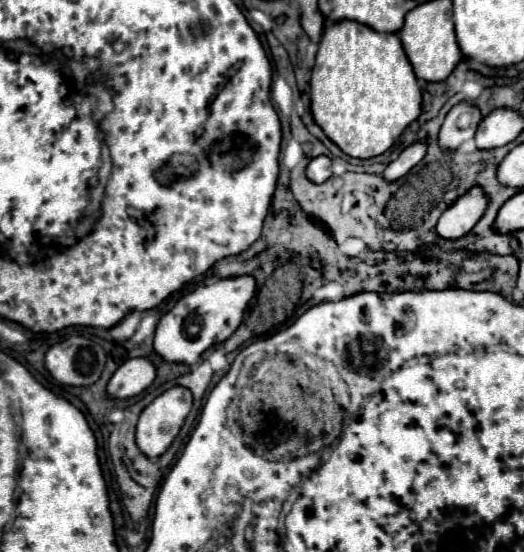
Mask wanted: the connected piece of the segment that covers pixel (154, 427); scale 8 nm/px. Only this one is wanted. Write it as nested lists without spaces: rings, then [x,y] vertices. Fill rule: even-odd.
[[[173,386],[157,396],[139,416],[137,446],[149,458],[161,456],[181,430],[193,406],[193,396],[183,386]]]

